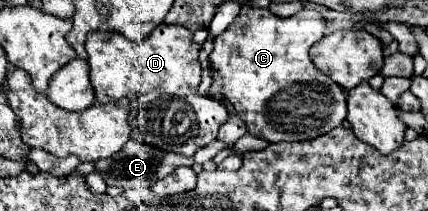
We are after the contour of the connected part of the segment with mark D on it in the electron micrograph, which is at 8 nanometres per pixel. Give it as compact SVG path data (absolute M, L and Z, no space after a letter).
M161 24L149 40L131 42L115 32L93 32L85 42L89 54L89 78L100 104L129 98L137 112L137 124L131 138L147 146L185 146L171 152L193 156L201 146L217 138L221 124L227 120L227 108L221 102L209 100L197 92L201 82L199 50L193 42L193 32L183 26Z

